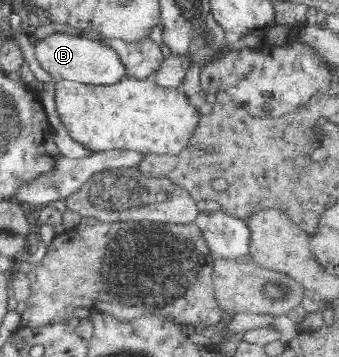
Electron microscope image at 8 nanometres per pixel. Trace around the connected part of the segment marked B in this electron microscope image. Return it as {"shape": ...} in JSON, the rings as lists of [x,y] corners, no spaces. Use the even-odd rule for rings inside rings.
{"shape":[[[56,32],[46,38],[35,39],[34,54],[42,70],[56,79],[80,81],[91,85],[109,85],[118,82],[126,74],[119,54],[107,43],[97,39],[84,38],[84,36]]]}

